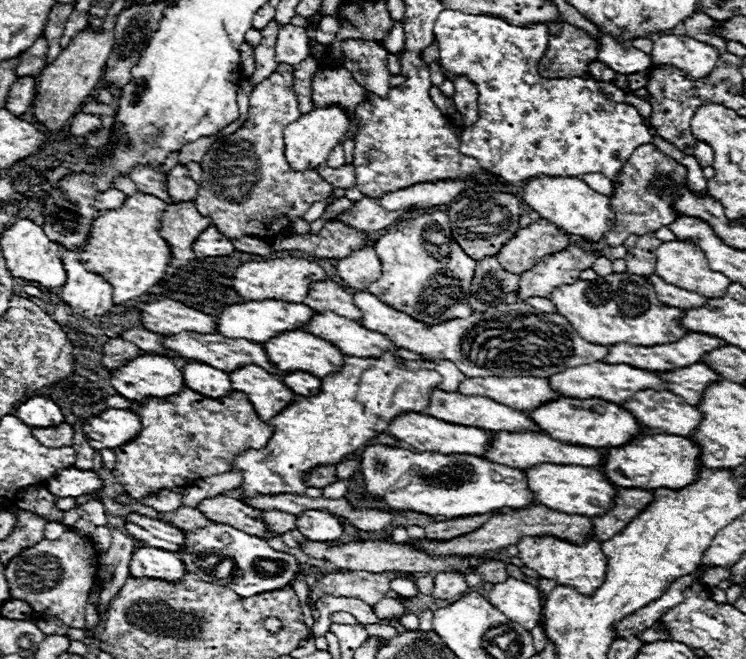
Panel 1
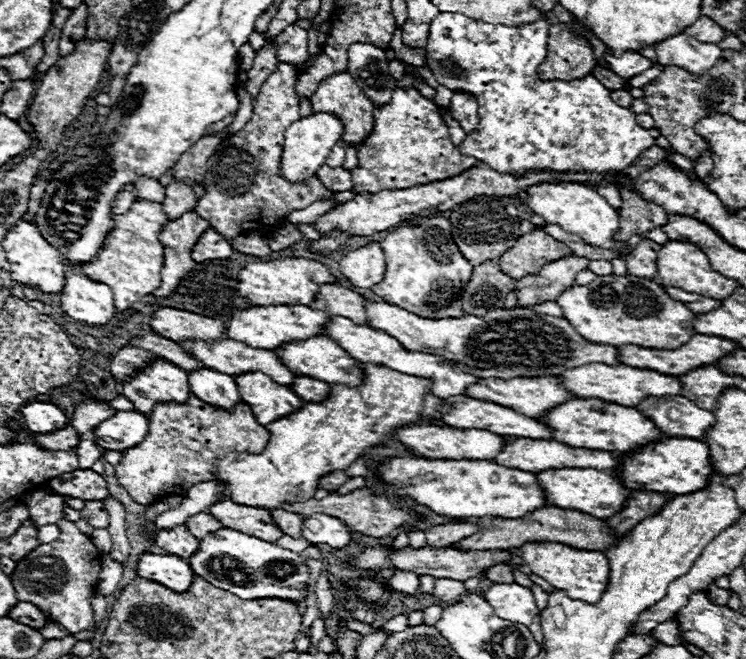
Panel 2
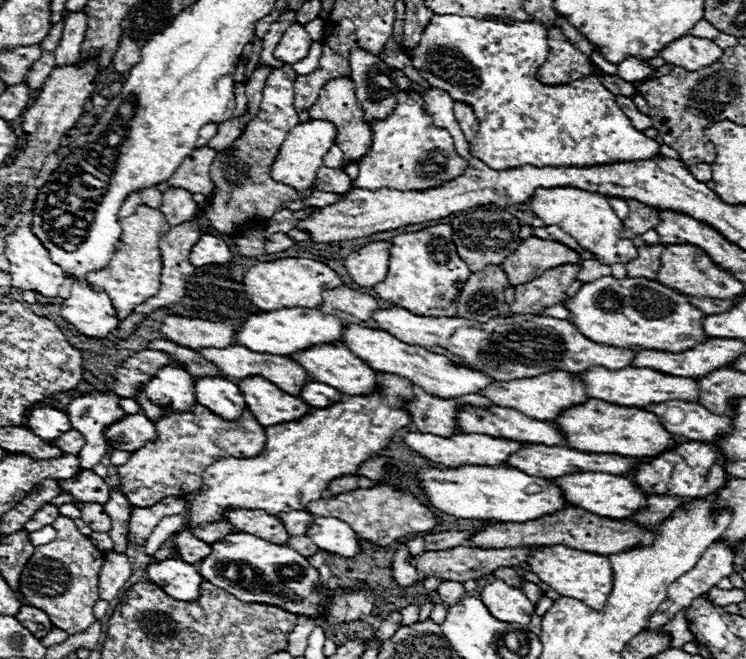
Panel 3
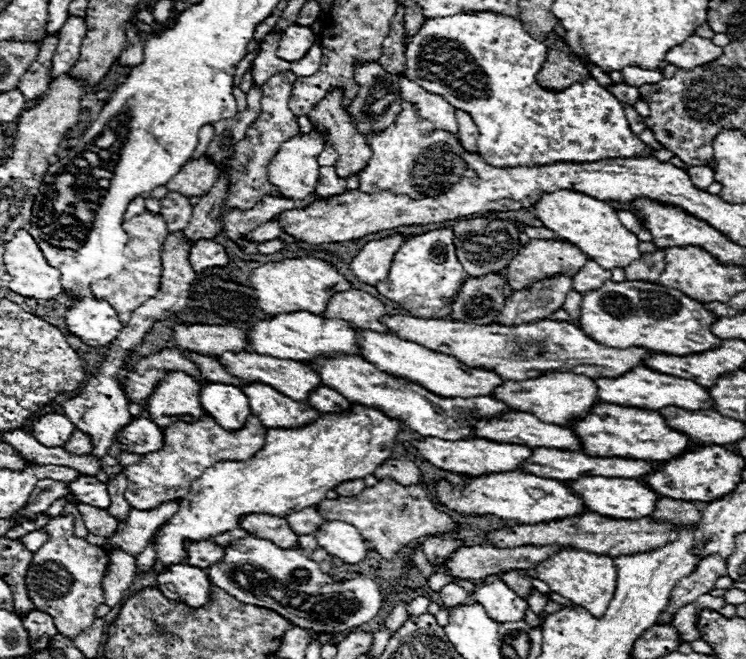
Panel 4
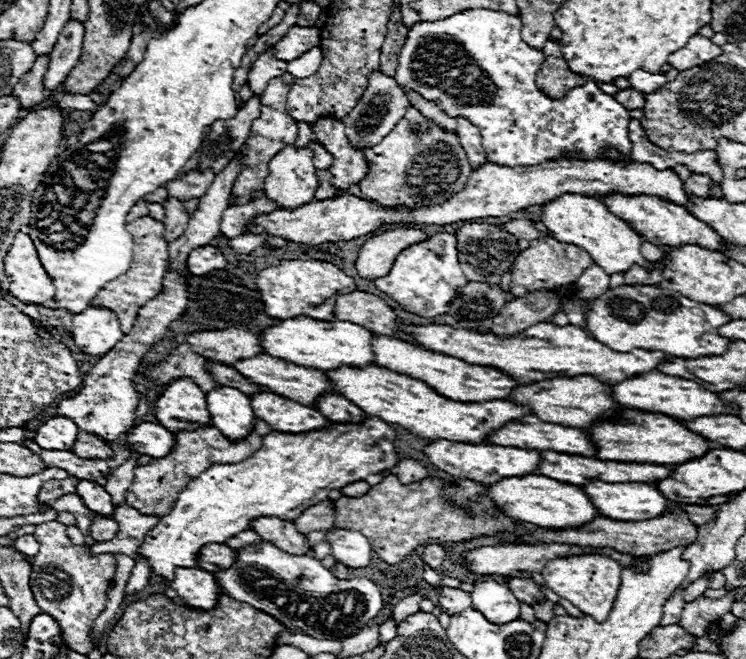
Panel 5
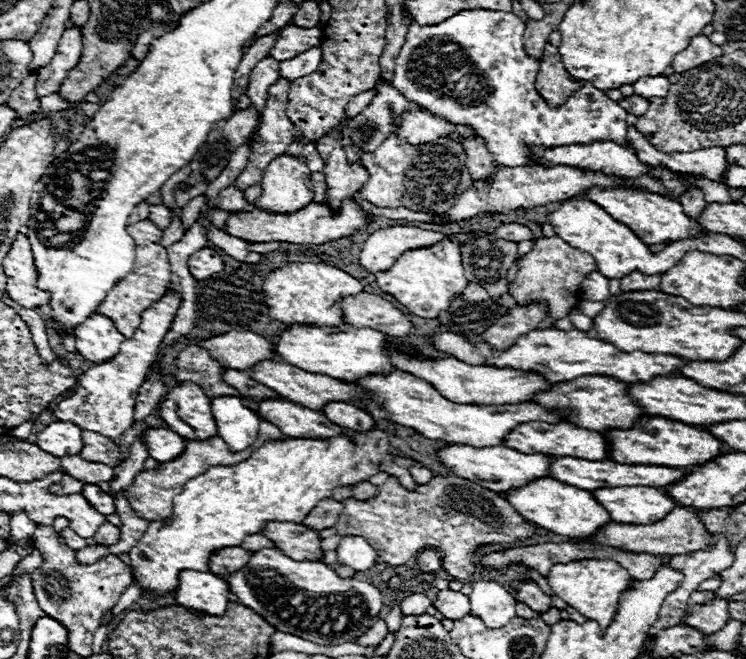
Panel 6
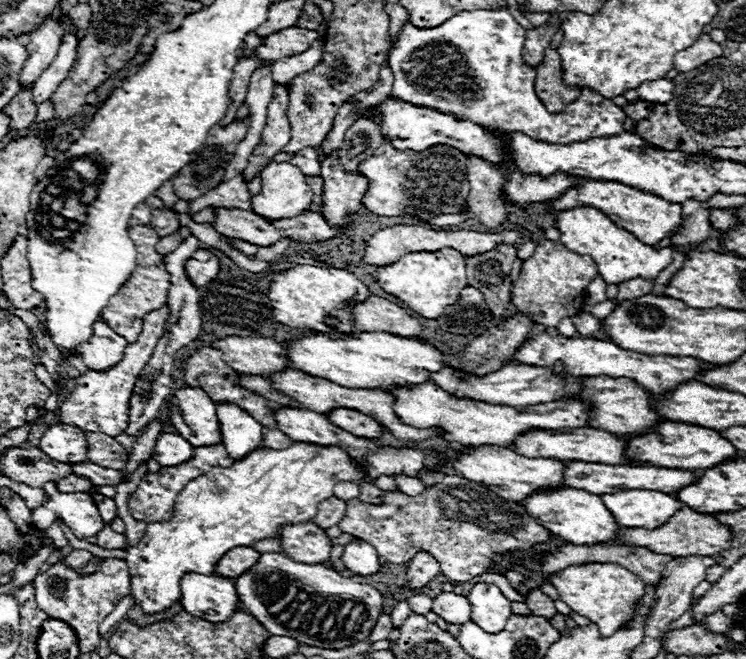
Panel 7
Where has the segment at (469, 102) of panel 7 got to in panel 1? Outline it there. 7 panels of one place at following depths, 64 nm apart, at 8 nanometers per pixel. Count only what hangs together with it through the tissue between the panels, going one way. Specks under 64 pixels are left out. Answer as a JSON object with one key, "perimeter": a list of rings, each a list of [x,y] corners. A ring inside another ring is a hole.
{"perimeter":[[[444,10],[444,12],[440,12],[440,18],[436,20],[434,34],[440,44],[440,60],[438,62],[448,70],[448,80],[452,80],[456,74],[466,74],[468,78],[472,78],[472,82],[476,82],[476,88],[478,88],[478,120],[462,132],[460,152],[468,154],[470,158],[476,158],[484,170],[500,176],[504,182],[522,182],[524,178],[532,178],[536,174],[582,176],[582,174],[590,174],[590,172],[602,172],[606,178],[614,180],[616,174],[620,172],[620,168],[624,166],[624,162],[636,150],[636,146],[640,146],[644,142],[652,142],[650,128],[644,126],[644,118],[640,116],[640,112],[632,104],[624,104],[624,102],[614,104],[610,98],[606,98],[598,90],[598,86],[592,78],[550,78],[548,80],[538,74],[538,62],[540,62],[540,56],[544,56],[544,48],[548,44],[548,26],[546,24],[528,24],[522,28],[522,26],[512,26],[506,20],[494,18],[494,16],[474,16],[474,14],[464,14],[458,10]]]}

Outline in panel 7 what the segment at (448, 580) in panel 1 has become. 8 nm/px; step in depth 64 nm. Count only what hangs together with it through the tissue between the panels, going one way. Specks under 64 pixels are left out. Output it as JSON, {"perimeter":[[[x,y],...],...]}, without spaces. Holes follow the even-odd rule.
{"perimeter":[[[442,592],[434,598],[432,610],[450,624],[464,624],[470,616],[470,602],[466,596],[454,592]]]}

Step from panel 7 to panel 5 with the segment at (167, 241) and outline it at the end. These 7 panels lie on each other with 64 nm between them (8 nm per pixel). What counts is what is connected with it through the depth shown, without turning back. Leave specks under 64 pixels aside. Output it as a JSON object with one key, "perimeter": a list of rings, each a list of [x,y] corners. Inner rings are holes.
{"perimeter":[[[168,196],[162,206],[164,206],[164,226],[166,226],[164,238],[166,238],[168,242],[172,242],[172,240],[176,240],[180,234],[184,234],[190,216],[188,216],[188,212],[186,212],[186,208],[184,208],[184,202],[180,202],[180,200],[174,198],[174,196]]]}

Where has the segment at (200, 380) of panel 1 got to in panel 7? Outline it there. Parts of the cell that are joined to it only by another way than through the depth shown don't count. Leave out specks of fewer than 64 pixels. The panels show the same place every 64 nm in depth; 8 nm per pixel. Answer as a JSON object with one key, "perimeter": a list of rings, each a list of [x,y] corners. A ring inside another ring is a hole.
{"perimeter":[[[216,402],[216,416],[220,422],[222,442],[236,460],[260,448],[262,442],[262,426],[236,404]]]}

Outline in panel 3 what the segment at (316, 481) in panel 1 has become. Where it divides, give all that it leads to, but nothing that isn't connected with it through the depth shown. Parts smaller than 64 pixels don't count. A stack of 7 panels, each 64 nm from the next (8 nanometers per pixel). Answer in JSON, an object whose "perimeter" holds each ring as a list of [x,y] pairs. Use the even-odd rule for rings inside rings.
{"perimeter":[[[340,476],[328,484],[328,490],[332,494],[344,494],[356,488],[358,488],[358,476]]]}

